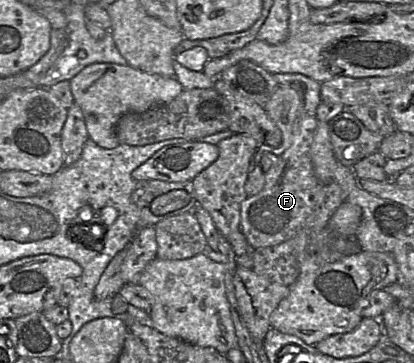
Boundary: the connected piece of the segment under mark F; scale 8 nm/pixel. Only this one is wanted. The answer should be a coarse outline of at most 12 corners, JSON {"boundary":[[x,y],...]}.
{"boundary":[[274,73],[301,96],[293,141],[241,204],[250,249],[293,237],[324,198],[310,157],[321,83]]}

